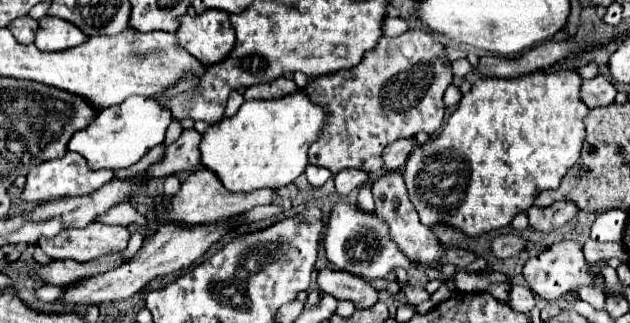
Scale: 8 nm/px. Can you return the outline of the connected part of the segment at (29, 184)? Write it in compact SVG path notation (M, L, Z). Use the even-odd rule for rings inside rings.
M66 152L62 158L56 158L54 162L42 162L34 166L26 176L26 186L20 194L20 200L24 202L46 202L62 196L90 196L98 188L102 188L106 182L114 178L112 170L90 170L86 166L86 160L82 160L80 154Z

